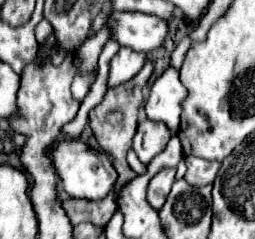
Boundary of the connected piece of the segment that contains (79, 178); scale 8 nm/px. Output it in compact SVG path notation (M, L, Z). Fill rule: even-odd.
M64 138L58 140L52 146L52 168L56 170L56 176L62 182L62 188L66 190L68 196L72 198L86 198L86 200L100 200L104 198L104 194L108 194L118 178L110 158L106 156L106 152L102 150L92 150L88 144L80 142L80 140L72 140L72 138Z

